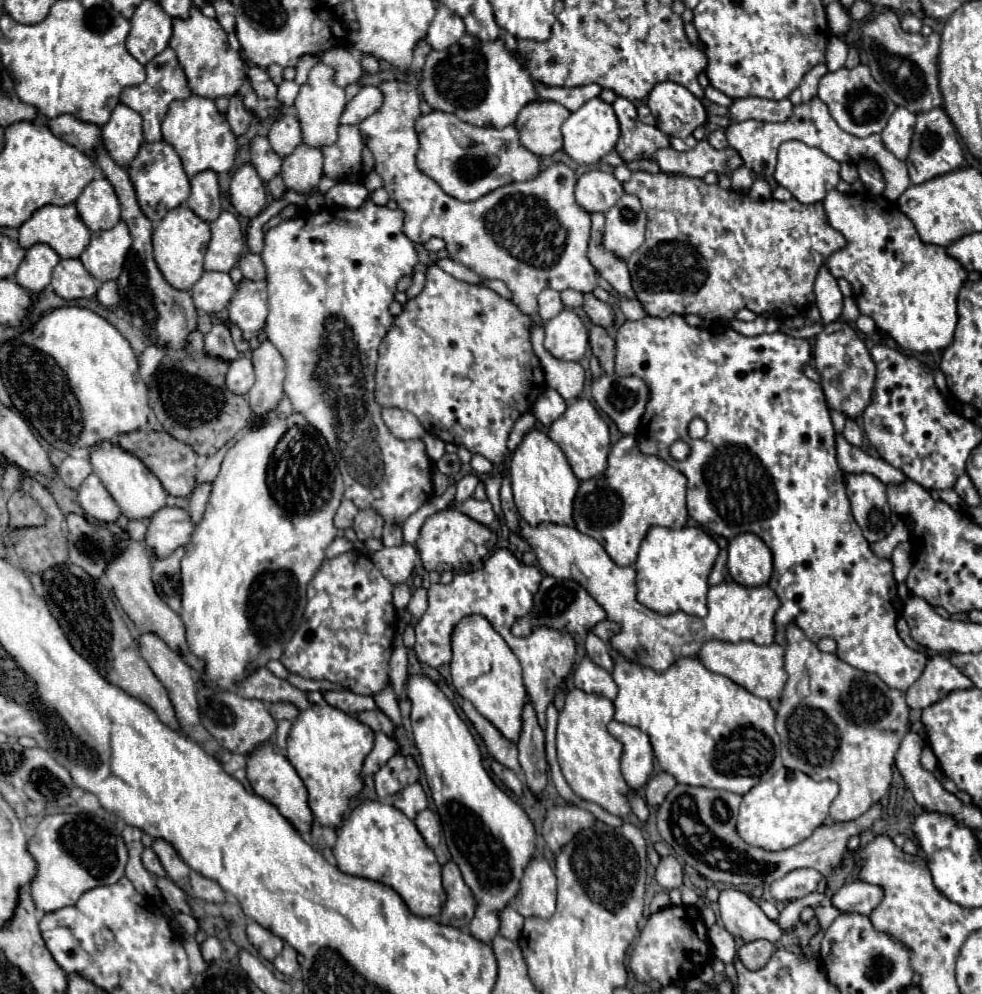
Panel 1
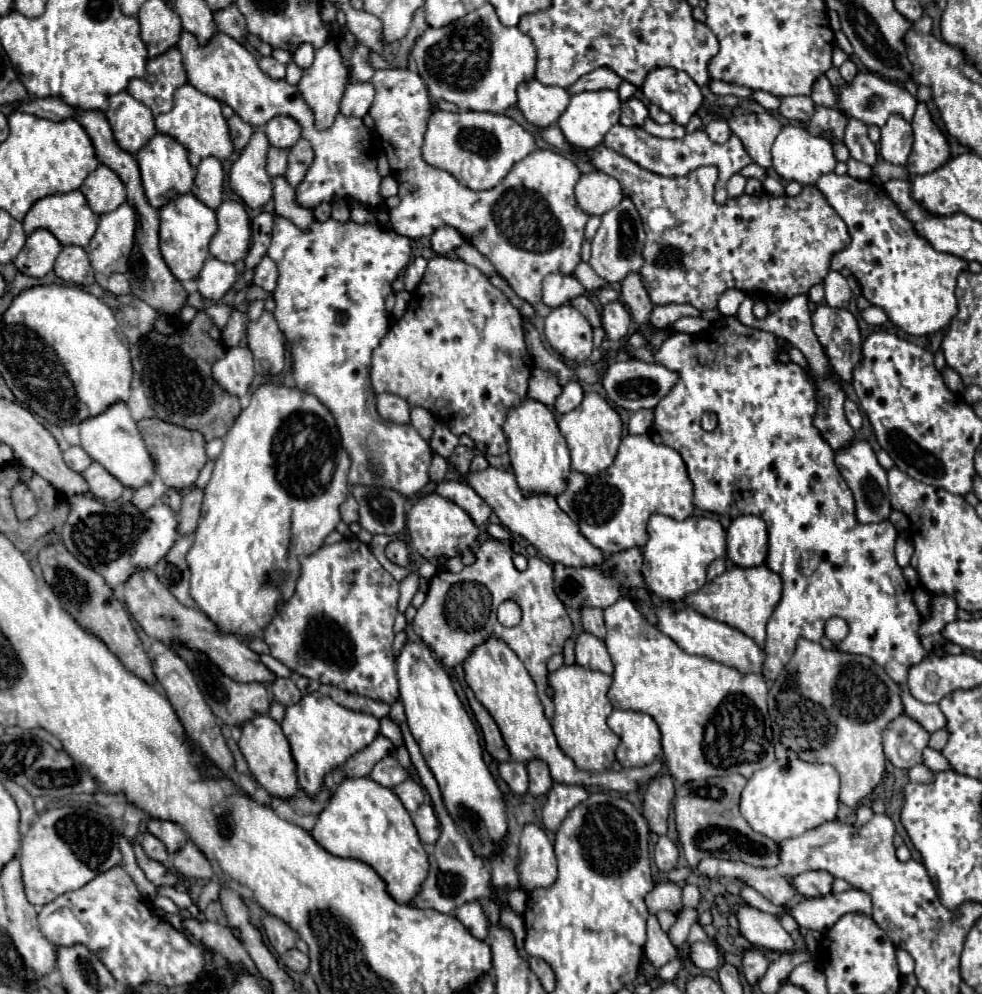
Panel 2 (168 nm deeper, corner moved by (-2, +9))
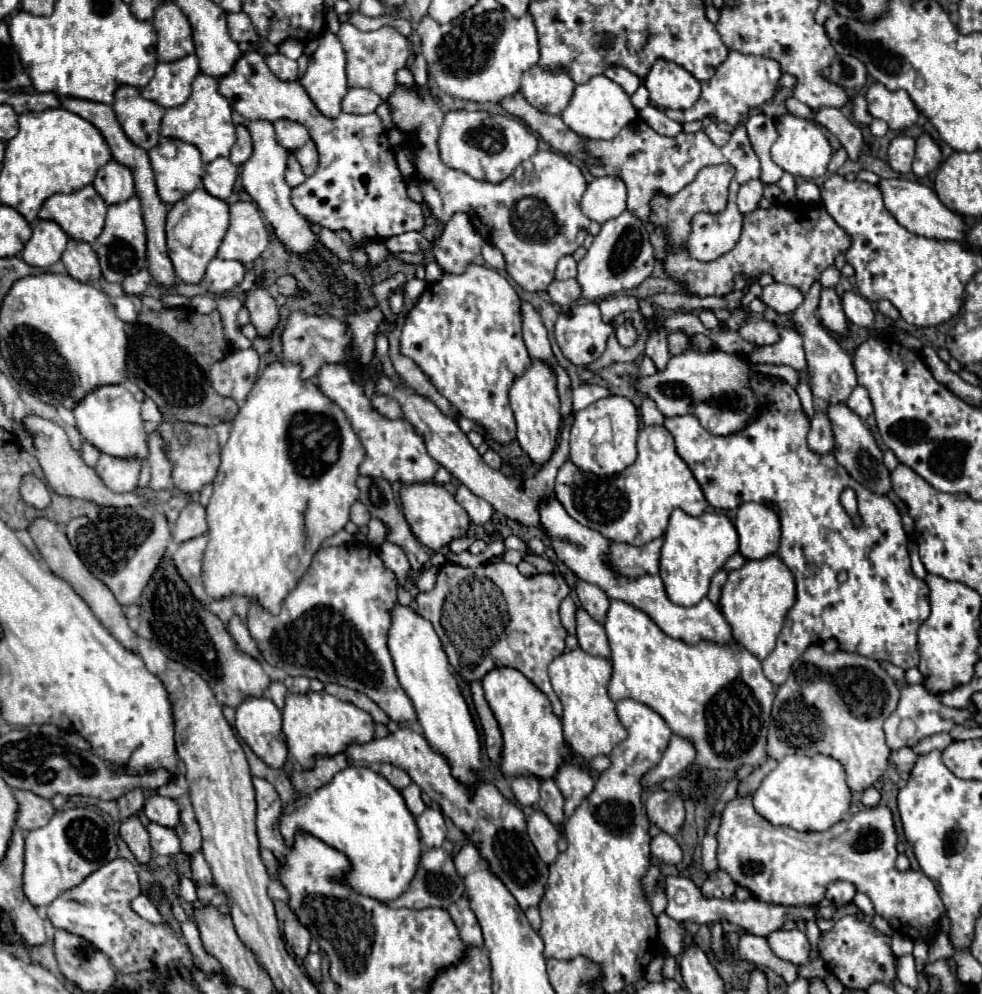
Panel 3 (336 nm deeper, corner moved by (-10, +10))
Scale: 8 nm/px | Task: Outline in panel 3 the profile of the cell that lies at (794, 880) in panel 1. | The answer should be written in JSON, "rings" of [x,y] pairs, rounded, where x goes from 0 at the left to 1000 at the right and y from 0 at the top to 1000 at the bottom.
{"rings":[[[848,886],[848,888],[842,892],[842,898],[840,898],[840,902],[842,902],[846,908],[850,908],[850,910],[860,910],[860,908],[865,908],[865,906],[869,904],[869,900],[871,900],[871,892],[869,892],[867,888],[863,888],[863,886]]]}

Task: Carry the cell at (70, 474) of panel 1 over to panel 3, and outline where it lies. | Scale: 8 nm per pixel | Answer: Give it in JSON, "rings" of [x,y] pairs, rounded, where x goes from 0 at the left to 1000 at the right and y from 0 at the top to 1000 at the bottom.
{"rings":[[[85,446],[82,448],[82,452],[80,452],[80,458],[82,458],[82,462],[87,464],[87,468],[91,468],[91,470],[97,470],[97,466],[99,466],[99,462],[101,462],[101,458],[103,458],[103,454],[99,452],[99,450],[95,450],[93,446]]]}

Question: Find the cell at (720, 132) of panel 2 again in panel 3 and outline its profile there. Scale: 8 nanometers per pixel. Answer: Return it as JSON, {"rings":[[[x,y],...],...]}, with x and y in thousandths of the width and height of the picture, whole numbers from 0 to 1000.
{"rings":[[[722,124],[722,126],[718,128],[718,134],[720,134],[720,138],[722,138],[728,146],[738,146],[738,144],[742,142],[742,138],[744,138],[744,134],[742,134],[742,132],[736,132],[730,124]]]}

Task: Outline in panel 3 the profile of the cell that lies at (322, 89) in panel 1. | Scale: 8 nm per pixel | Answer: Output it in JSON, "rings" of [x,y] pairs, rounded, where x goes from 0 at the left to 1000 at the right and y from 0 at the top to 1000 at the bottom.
{"rings":[[[331,31],[331,33],[325,35],[325,47],[317,55],[313,73],[304,79],[304,84],[309,86],[313,96],[319,100],[319,104],[323,106],[323,110],[331,118],[339,120],[339,118],[343,118],[347,114],[347,102],[349,102],[351,94],[355,92],[353,77],[351,77],[351,51],[349,51],[345,39],[337,31]]]}

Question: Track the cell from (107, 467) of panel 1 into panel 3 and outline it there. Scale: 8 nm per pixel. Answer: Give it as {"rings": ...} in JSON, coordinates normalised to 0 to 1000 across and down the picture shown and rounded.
{"rings":[[[109,387],[99,389],[80,409],[74,413],[78,422],[80,436],[97,448],[103,456],[119,462],[142,462],[148,464],[152,458],[152,438],[148,424],[144,422],[144,405],[129,393],[127,387]]]}

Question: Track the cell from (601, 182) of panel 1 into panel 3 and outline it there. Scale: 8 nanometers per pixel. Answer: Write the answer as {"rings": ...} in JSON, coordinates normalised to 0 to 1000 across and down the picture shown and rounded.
{"rings":[[[606,178],[592,200],[592,210],[602,222],[616,224],[638,208],[638,188],[630,178]]]}

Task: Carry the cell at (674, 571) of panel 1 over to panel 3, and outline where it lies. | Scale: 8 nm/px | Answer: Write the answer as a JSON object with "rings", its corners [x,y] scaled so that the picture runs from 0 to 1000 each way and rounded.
{"rings":[[[687,512],[681,520],[681,528],[675,538],[675,550],[671,562],[671,578],[677,587],[679,601],[689,609],[712,607],[722,595],[722,585],[726,576],[732,574],[738,568],[738,564],[746,556],[751,556],[751,552],[753,552],[751,534],[740,518],[716,516],[712,520],[704,520]]]}

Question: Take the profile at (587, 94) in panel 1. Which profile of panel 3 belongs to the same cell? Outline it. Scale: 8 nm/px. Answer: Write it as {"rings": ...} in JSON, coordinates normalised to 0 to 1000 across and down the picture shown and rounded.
{"rings":[[[620,67],[614,73],[616,77],[620,77],[622,81],[626,81],[628,86],[632,86],[641,96],[645,96],[653,84],[653,79],[649,75],[645,75],[643,71],[638,71],[636,67]]]}

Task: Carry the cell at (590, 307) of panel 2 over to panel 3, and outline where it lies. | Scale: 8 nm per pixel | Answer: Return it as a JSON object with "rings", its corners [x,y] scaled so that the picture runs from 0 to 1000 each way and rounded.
{"rings":[[[586,281],[563,283],[561,289],[559,289],[559,297],[561,297],[563,305],[577,309],[579,305],[586,305],[586,303],[592,301],[592,289]]]}

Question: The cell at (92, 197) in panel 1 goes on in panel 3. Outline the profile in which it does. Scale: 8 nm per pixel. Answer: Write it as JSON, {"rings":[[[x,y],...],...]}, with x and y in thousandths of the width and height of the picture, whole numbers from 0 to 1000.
{"rings":[[[111,162],[107,168],[99,172],[95,188],[109,206],[125,204],[137,196],[137,184],[133,172],[117,162]]]}

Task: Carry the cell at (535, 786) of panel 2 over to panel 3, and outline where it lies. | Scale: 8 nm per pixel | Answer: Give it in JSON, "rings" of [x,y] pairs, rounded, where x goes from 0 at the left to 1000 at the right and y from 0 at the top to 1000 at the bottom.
{"rings":[[[563,784],[551,786],[551,804],[549,814],[563,826],[573,828],[573,800]]]}

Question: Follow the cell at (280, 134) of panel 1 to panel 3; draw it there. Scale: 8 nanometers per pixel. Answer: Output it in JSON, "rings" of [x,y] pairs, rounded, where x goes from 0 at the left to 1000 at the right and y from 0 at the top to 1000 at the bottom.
{"rings":[[[284,120],[278,124],[278,128],[280,128],[282,144],[286,148],[290,148],[292,152],[302,152],[304,148],[309,148],[309,144],[315,142],[315,134],[307,124],[300,124],[294,120]]]}

